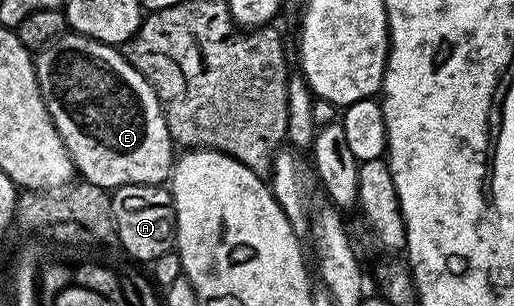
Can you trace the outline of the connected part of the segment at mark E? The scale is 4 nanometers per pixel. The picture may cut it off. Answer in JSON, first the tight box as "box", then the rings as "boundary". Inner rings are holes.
{"box":[34,33,177,189],"boundary":[[[64,33],[52,43],[46,43],[34,56],[34,61],[41,97],[49,117],[69,157],[75,162],[76,172],[86,182],[114,189],[130,183],[163,185],[170,180],[177,147],[167,128],[159,99],[149,81],[129,65],[118,46],[90,39],[88,35]]]}

